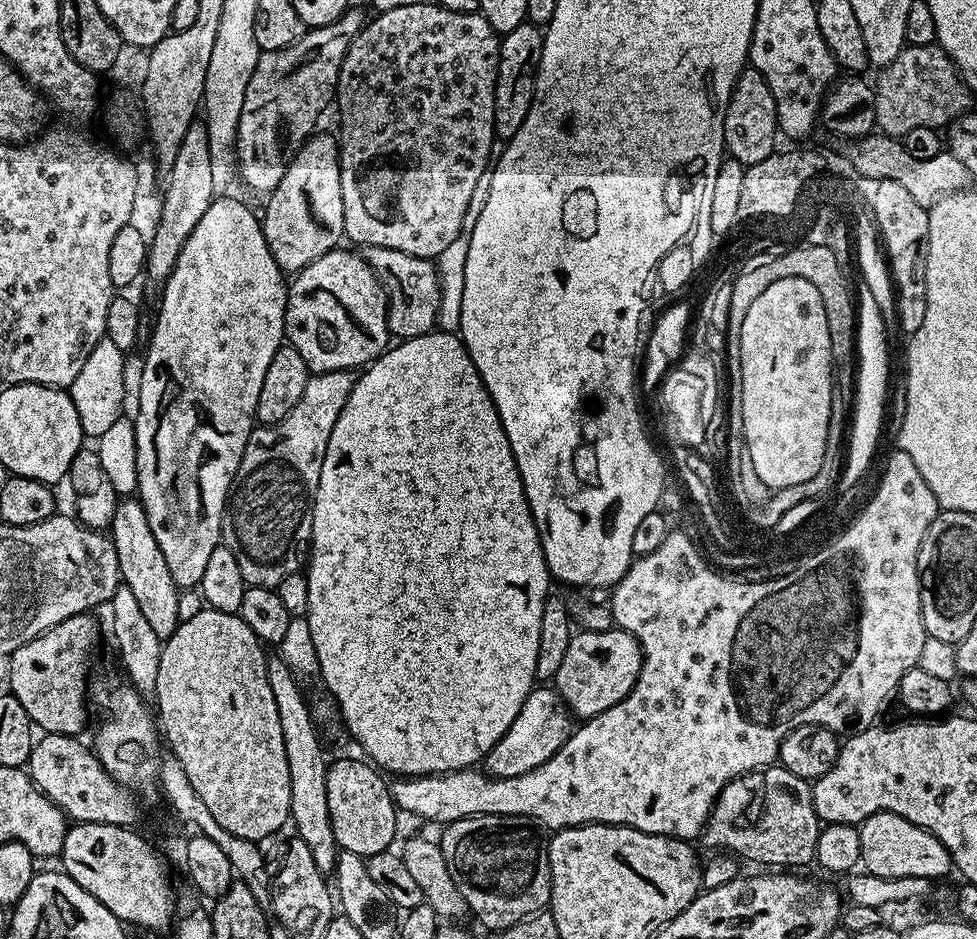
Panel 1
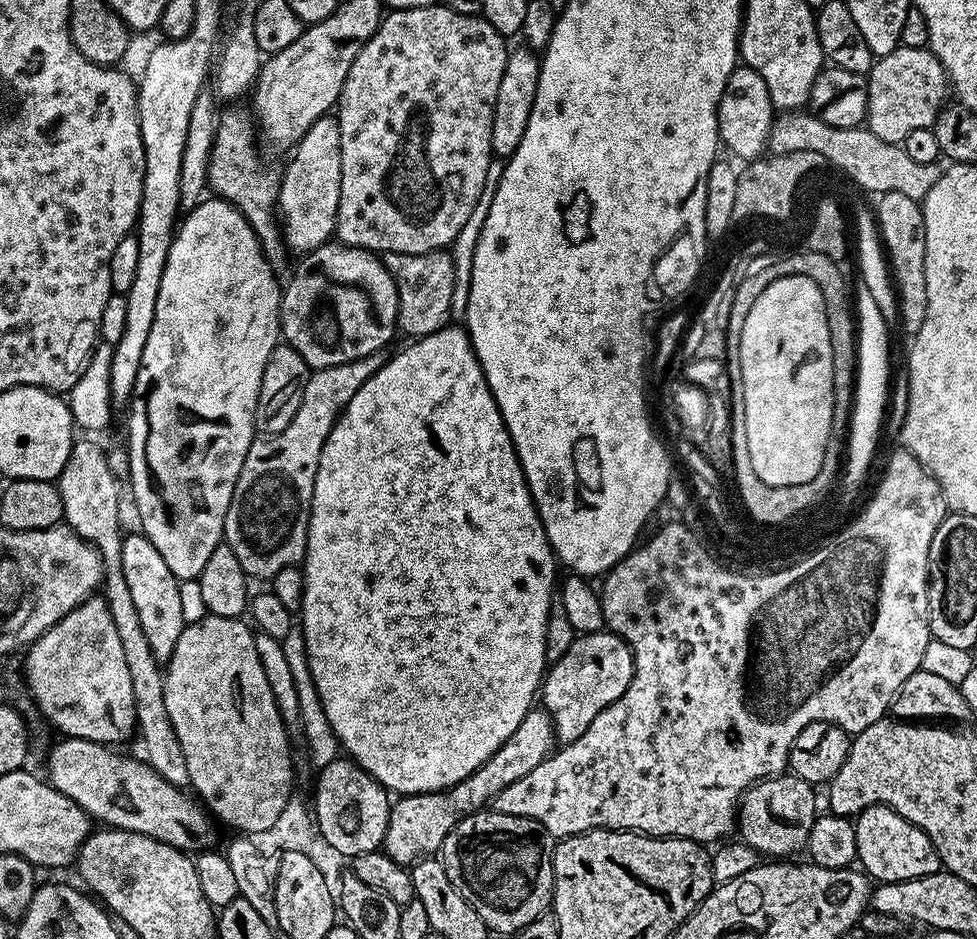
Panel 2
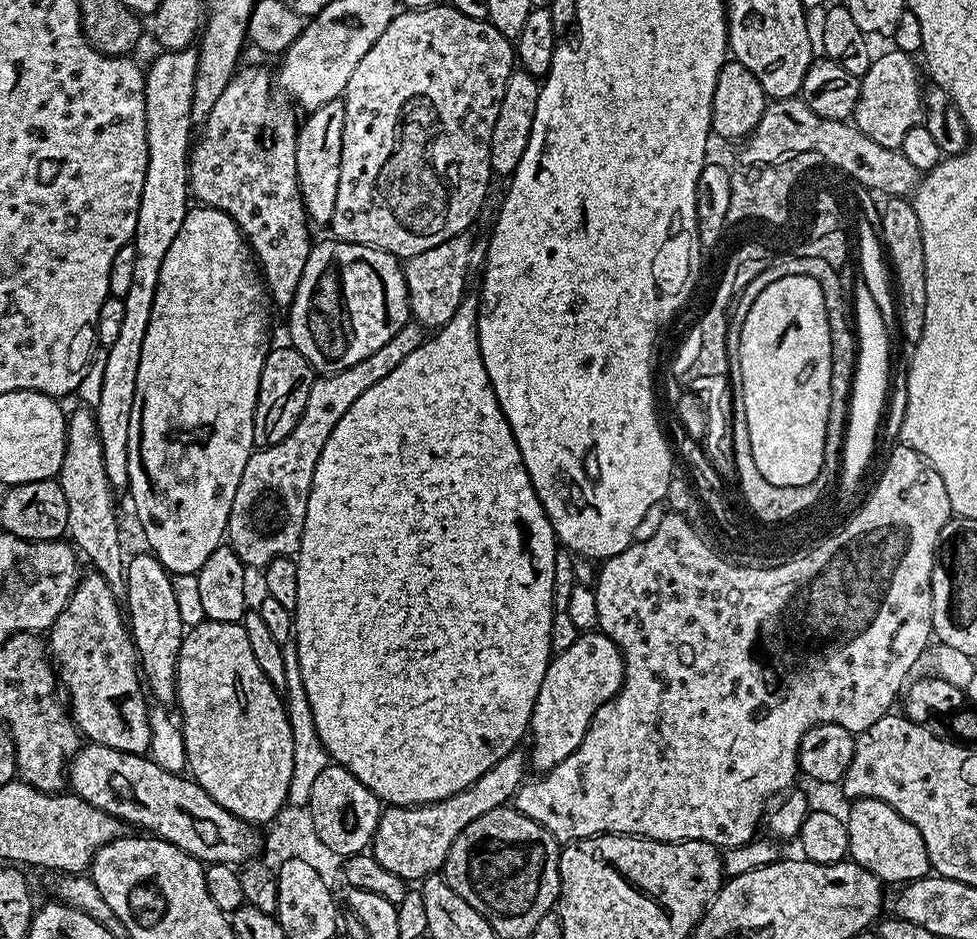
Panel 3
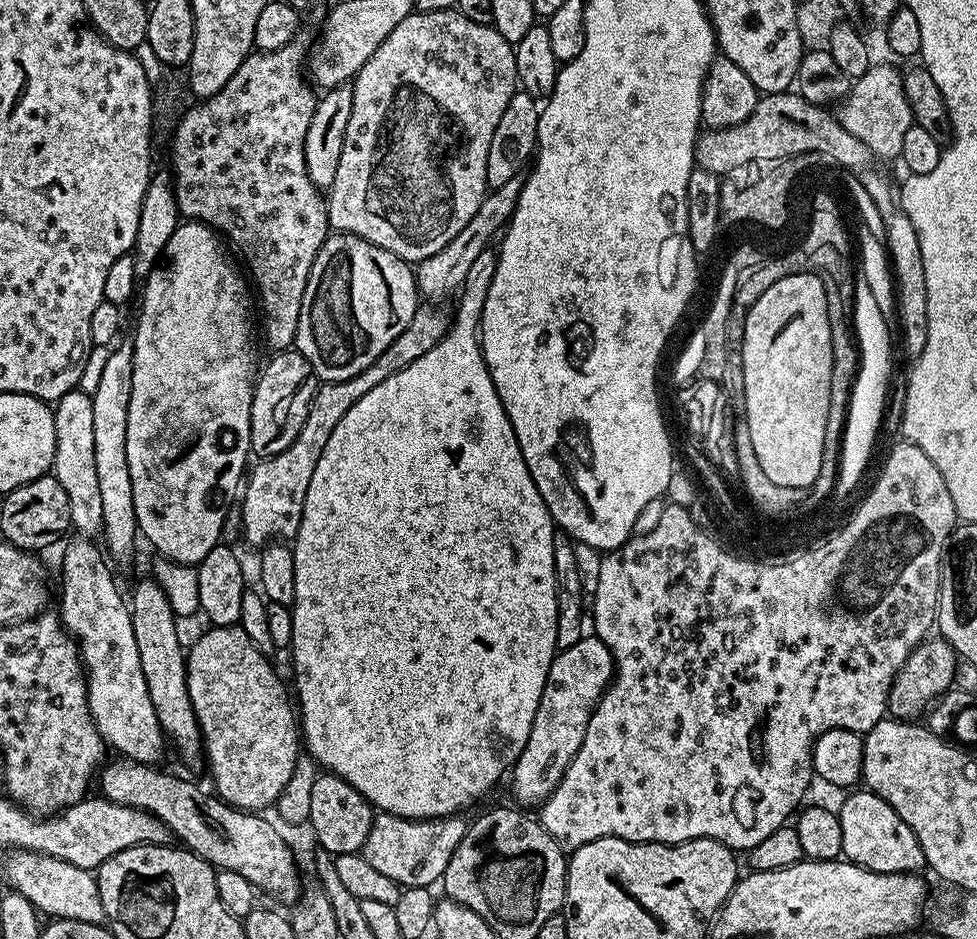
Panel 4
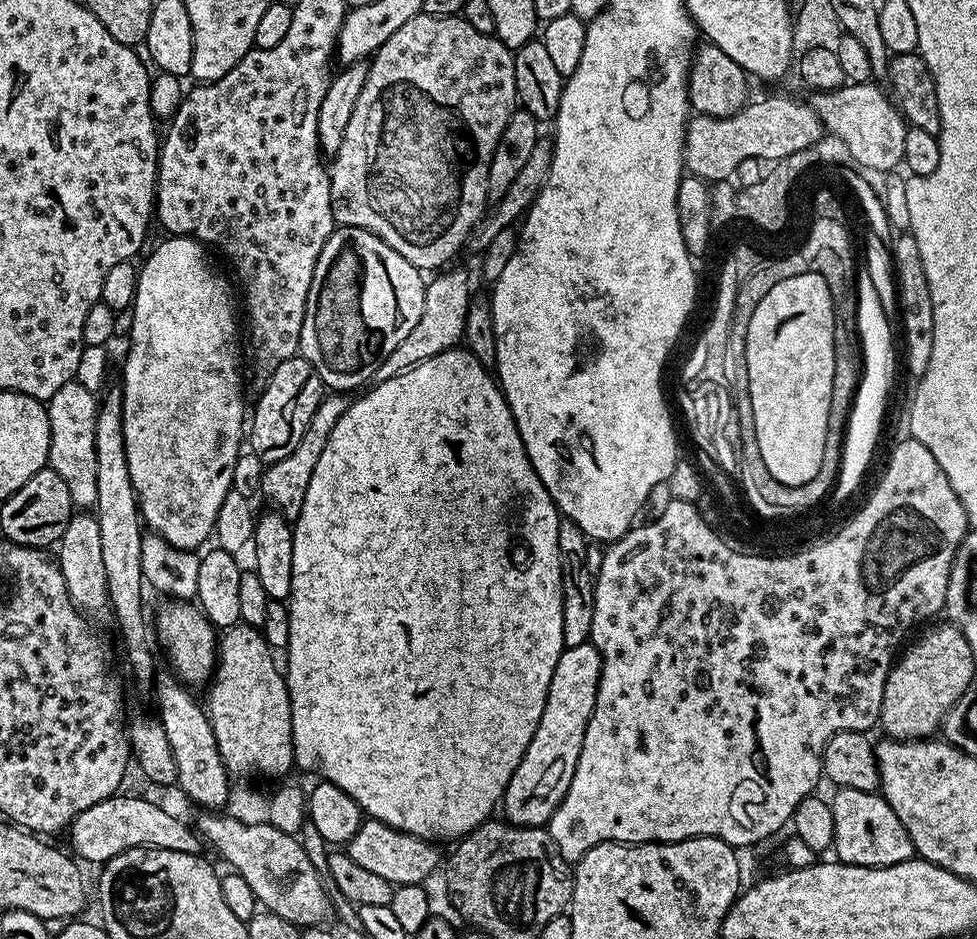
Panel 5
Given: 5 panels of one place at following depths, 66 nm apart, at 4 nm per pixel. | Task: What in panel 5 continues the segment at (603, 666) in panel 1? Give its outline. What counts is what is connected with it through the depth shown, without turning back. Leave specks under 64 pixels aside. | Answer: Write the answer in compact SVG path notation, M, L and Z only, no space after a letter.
M591 642L565 648L558 658L558 666L554 666L554 678L550 678L550 690L546 694L546 710L542 710L542 718L538 718L538 730L534 730L534 738L530 738L530 746L526 746L522 762L518 762L518 770L514 770L510 782L504 788L502 816L507 823L525 828L545 827L554 810L558 810L562 798L566 798L566 790L570 790L576 763L582 754L586 726L590 722L590 714L594 714L601 670L602 658Z

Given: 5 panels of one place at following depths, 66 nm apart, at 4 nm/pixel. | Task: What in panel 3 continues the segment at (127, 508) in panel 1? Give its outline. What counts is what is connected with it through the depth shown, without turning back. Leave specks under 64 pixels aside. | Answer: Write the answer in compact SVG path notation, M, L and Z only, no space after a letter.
M143 551L133 560L131 557L126 564L126 621L136 644L139 670L151 697L157 705L172 706L176 704L176 667L186 623L184 624L184 616L180 613L176 588L172 585L173 577L151 551Z

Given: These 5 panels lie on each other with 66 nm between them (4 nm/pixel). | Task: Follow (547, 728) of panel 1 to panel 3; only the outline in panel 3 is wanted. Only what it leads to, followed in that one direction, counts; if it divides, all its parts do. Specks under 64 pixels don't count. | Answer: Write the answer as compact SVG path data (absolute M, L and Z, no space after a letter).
M517 750L506 754L506 758L494 762L492 769L466 786L466 790L445 800L415 804L413 808L397 804L385 807L374 830L370 854L385 870L398 874L398 878L405 882L422 882L428 876L437 875L450 854L450 846L454 846L454 838L458 838L458 834L462 834L474 818L482 818L482 814L490 814L490 810L505 807L515 797L521 784L525 783L526 756L522 753Z

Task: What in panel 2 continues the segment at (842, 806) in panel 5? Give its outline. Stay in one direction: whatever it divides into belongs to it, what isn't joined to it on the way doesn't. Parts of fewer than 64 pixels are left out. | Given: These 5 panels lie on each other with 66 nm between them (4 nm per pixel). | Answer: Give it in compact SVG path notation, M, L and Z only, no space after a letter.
M875 804L855 817L856 859L873 881L889 884L941 871L942 865L930 838L918 826L902 818L893 808Z

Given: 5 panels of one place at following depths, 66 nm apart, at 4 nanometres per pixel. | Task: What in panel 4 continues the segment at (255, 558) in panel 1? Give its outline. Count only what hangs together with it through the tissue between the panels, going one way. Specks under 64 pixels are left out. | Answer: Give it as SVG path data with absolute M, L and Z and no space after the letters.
M440 306L417 307L414 318L400 337L362 374L354 374L354 378L324 382L317 387L310 410L306 414L306 422L302 422L302 430L298 430L298 438L282 450L282 454L265 456L251 465L242 488L240 504L240 524L244 527L244 536L255 546L263 546L273 542L288 542L293 539L302 522L302 510L306 502L306 490L310 490L310 478L314 478L314 466L318 466L318 458L322 458L322 450L326 450L326 442L330 434L334 434L334 426L342 422L342 414L362 398L362 394L370 394L378 382L386 382L390 374L398 374L414 358L422 358L430 346L438 346L438 342L450 327L449 313L444 313Z

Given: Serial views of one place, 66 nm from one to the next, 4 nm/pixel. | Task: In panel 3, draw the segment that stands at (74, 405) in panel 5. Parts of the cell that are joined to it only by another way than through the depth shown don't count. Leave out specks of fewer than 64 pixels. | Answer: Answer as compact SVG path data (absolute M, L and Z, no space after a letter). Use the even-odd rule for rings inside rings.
M79 406L67 413L66 446L58 477L62 494L66 494L68 511L67 539L100 572L119 600L128 595L125 578L126 555L120 549L120 524L116 521L116 500L112 483L106 478L106 464L102 462L102 446L98 438L95 415L87 407ZM88 411L88 412L87 412ZM84 551L84 552L83 552Z

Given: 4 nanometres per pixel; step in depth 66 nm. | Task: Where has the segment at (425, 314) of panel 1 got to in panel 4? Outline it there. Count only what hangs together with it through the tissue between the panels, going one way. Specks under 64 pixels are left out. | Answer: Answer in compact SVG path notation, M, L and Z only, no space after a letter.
M515 176L510 178L510 182L506 182L506 186L491 189L485 195L482 206L478 206L478 214L474 214L472 221L462 226L462 230L458 230L458 234L454 234L454 238L450 238L450 242L446 242L446 246L438 250L438 254L430 254L430 258L415 265L416 290L423 299L424 296L428 299L425 301L444 302L440 300L446 299L447 296L455 297L463 289L464 279L470 271L470 265L474 263L474 258L478 258L478 254L482 254L482 250L497 239L498 233L514 214L523 185L524 180Z

